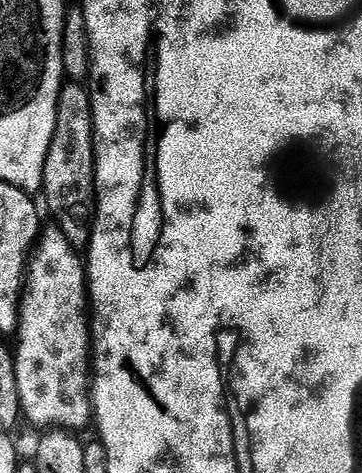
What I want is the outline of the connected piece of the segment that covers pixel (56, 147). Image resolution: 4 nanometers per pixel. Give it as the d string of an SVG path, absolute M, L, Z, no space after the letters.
M64 82L59 93L59 112L55 122L53 141L49 145L47 160L43 166L42 198L47 198L47 207L55 214L54 222L72 247L83 249L91 242L91 227L89 220L93 215L93 204L97 195L95 184L95 153L92 144L95 142L95 129L91 126L91 93L86 86L79 83Z

